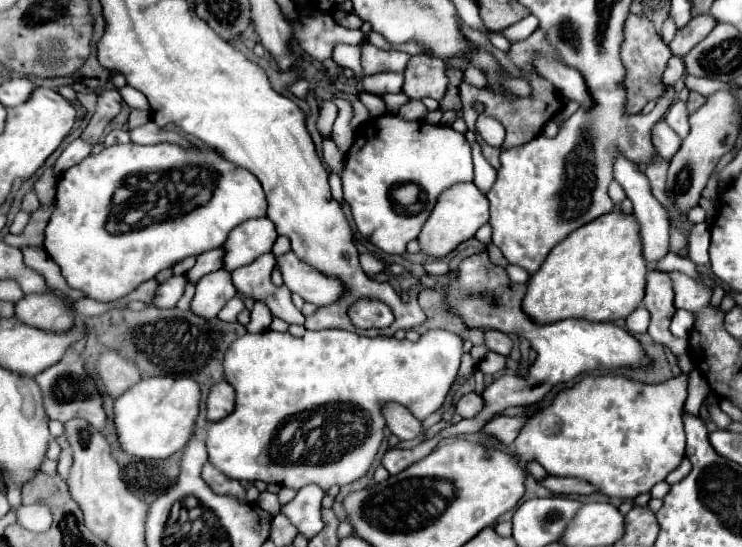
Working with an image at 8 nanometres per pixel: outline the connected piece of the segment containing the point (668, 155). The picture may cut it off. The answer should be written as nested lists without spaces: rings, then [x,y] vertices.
[[[660,119],[652,129],[652,143],[654,143],[658,155],[662,155],[664,161],[670,161],[674,157],[674,153],[680,149],[682,139],[664,119]]]

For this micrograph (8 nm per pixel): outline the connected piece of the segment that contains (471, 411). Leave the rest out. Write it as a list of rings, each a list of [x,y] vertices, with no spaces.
[[[476,393],[462,395],[454,405],[454,413],[458,413],[460,417],[466,417],[466,419],[474,417],[480,409],[482,409],[482,397]]]

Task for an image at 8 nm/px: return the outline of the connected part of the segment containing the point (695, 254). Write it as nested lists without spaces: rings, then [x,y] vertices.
[[[706,223],[694,225],[688,237],[688,259],[692,259],[696,265],[708,263],[708,245],[710,245],[710,231]]]

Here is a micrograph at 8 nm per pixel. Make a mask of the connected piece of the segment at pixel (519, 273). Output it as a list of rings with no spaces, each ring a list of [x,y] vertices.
[[[508,265],[508,267],[506,267],[506,273],[508,273],[508,277],[510,277],[514,283],[526,283],[528,277],[530,277],[530,273],[524,271],[524,269],[518,267],[518,265]]]

